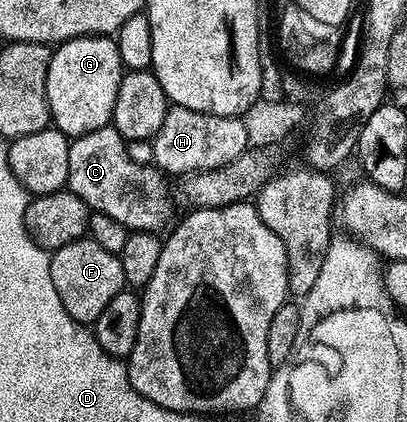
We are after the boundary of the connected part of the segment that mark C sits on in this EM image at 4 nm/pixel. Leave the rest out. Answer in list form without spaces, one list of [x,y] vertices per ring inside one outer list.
[[[111,123],[98,131],[71,138],[67,192],[78,195],[91,212],[110,215],[130,231],[159,230],[168,213],[168,201],[170,205],[169,192],[167,195],[164,191],[165,178],[155,164],[134,163],[127,154],[127,145],[128,142]]]

